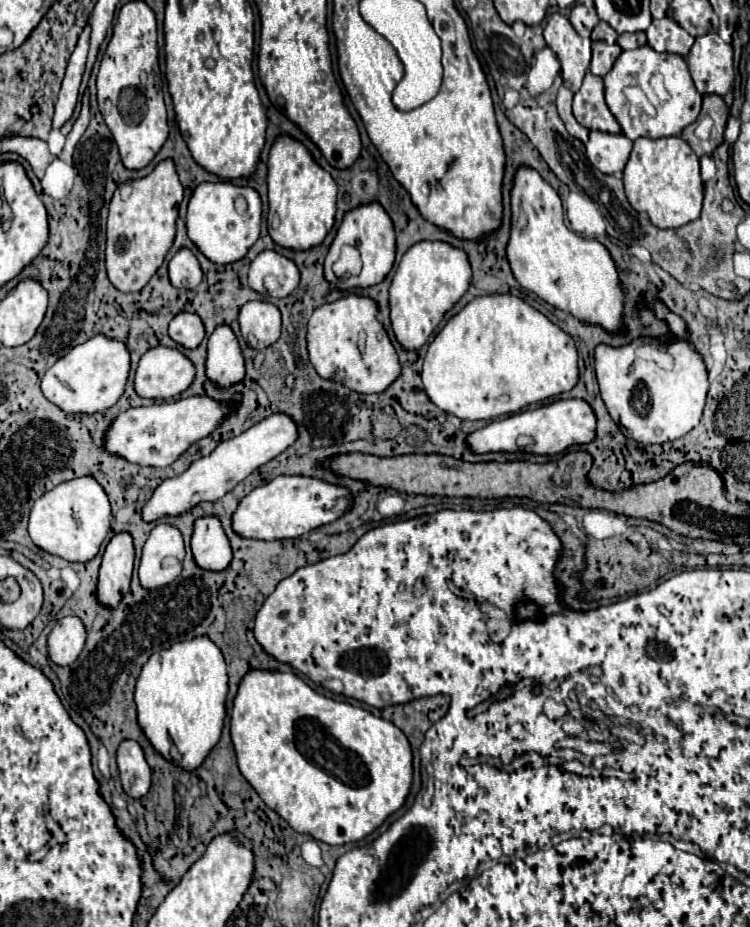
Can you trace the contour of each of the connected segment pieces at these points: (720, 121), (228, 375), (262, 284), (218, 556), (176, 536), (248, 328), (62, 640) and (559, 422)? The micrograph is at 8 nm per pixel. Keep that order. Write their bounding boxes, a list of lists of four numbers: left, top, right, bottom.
[[682,94,728,156],[206,326,246,388],[248,250,300,298],[192,516,232,570],[140,524,184,588],[238,302,280,350],[48,616,86,666],[466,400,596,456]]

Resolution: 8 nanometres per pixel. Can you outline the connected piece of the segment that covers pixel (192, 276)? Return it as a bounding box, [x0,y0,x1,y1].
[168,248,202,288]

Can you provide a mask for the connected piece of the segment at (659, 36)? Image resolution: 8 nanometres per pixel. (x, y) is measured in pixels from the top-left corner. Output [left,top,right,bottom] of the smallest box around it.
[646,16,694,56]

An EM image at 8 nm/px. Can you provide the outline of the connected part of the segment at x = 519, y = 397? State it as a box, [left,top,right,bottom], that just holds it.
[422,294,578,420]

